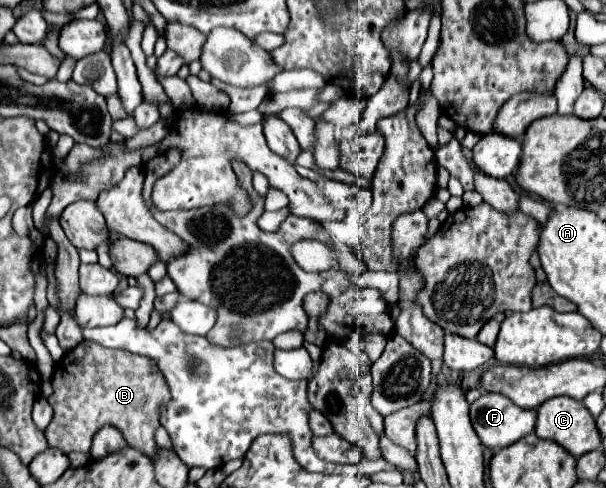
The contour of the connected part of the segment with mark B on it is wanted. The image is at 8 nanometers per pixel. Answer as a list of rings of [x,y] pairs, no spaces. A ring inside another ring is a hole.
[[[84,339],[56,363],[52,385],[54,393],[48,401],[54,409],[54,419],[44,431],[50,447],[66,453],[88,453],[92,435],[104,423],[112,423],[122,431],[128,445],[148,457],[156,453],[154,431],[160,427],[160,407],[168,403],[168,385],[150,359],[122,349],[106,349]]]

